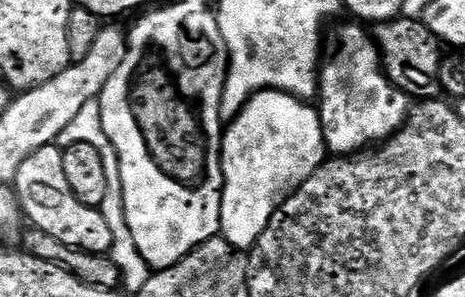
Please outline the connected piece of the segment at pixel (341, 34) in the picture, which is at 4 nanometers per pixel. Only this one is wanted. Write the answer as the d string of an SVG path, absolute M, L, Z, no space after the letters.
M362 25L343 26L336 32L339 43L335 55L324 61L319 76L317 109L323 139L335 156L350 156L366 151L391 138L413 109L412 99L387 78L375 39Z

